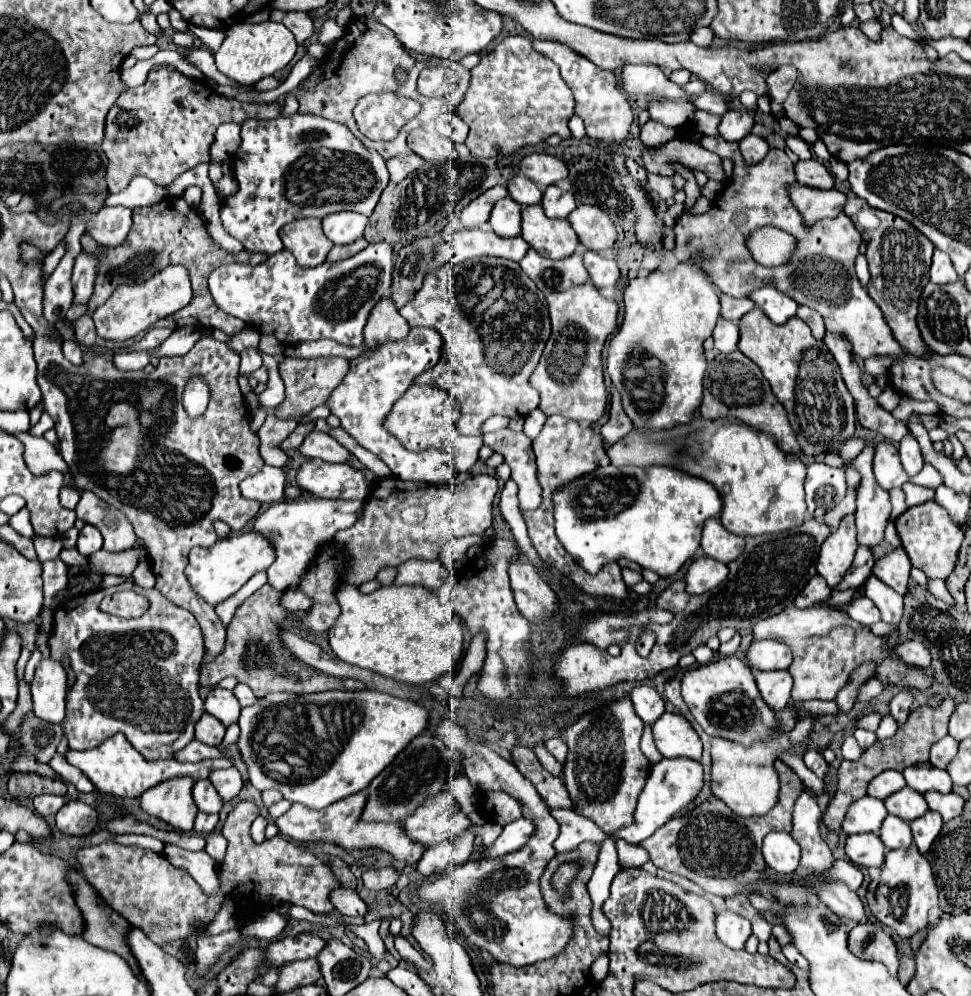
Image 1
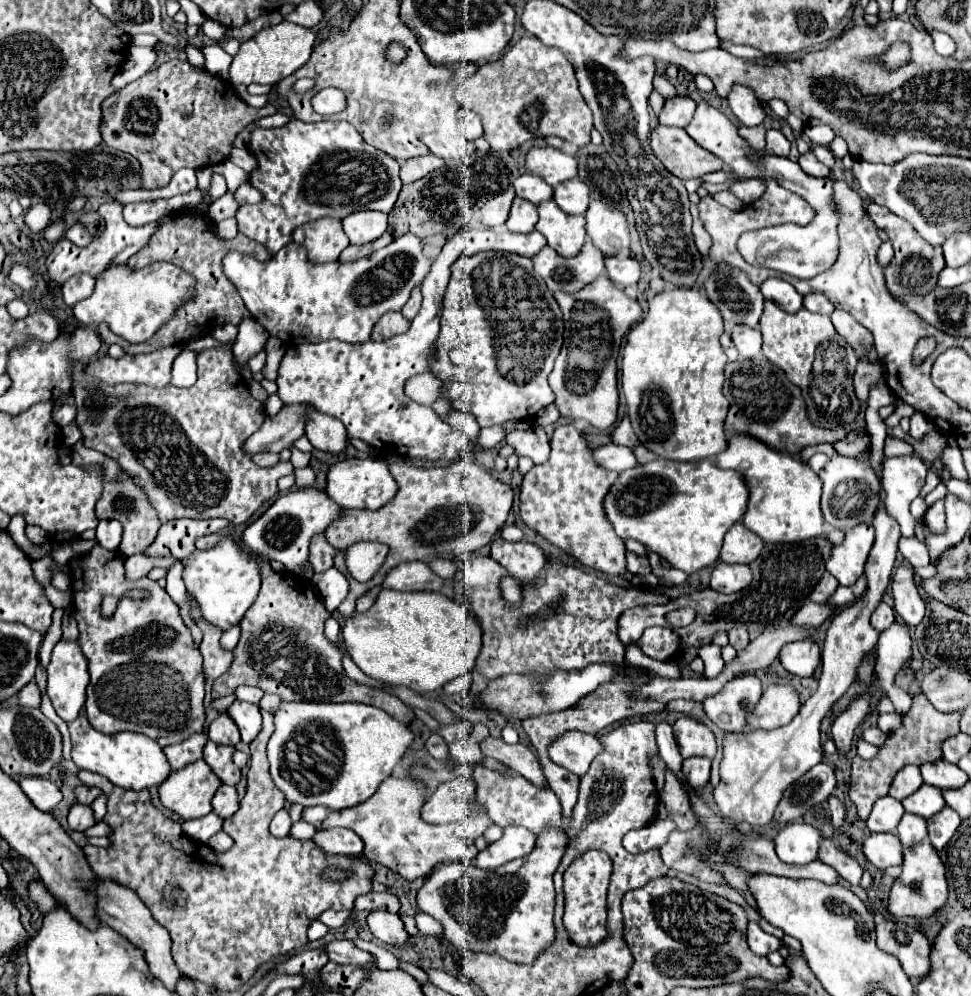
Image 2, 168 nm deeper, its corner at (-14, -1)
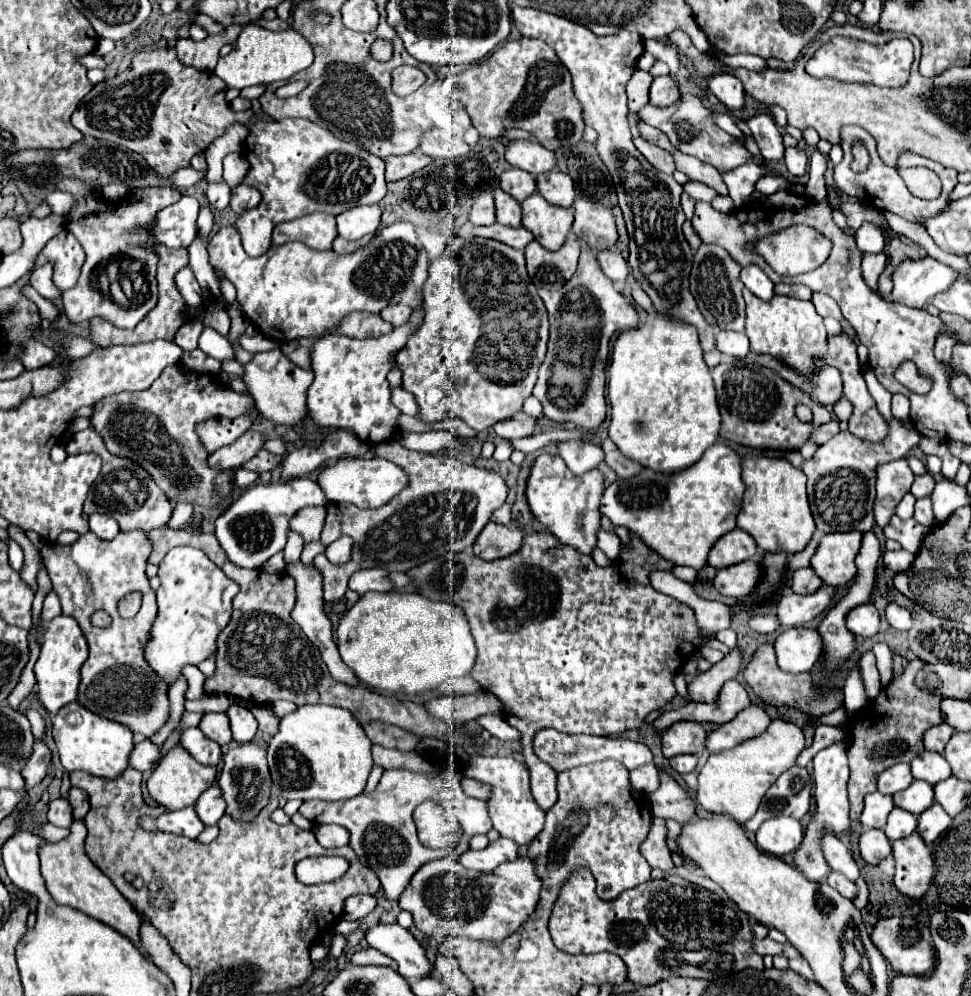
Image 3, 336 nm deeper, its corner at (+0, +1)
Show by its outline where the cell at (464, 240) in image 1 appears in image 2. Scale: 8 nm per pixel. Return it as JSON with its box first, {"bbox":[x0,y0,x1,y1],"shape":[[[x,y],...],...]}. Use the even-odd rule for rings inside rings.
{"bbox":[276,228,546,462],"shape":[[[490,228],[456,232],[456,236],[446,242],[440,256],[432,262],[432,268],[430,268],[428,276],[424,278],[422,308],[420,308],[418,316],[412,320],[412,326],[406,334],[400,334],[400,336],[394,336],[394,338],[388,338],[382,342],[370,340],[364,344],[348,344],[348,342],[340,342],[340,340],[328,340],[328,342],[320,342],[320,344],[300,344],[300,346],[288,348],[288,352],[284,354],[284,358],[280,362],[278,376],[276,376],[278,396],[284,400],[284,404],[308,402],[322,414],[338,418],[346,426],[348,438],[360,438],[382,454],[400,454],[400,456],[406,456],[412,460],[426,460],[426,462],[454,462],[456,458],[462,458],[462,454],[470,448],[470,440],[466,444],[466,436],[462,432],[454,430],[450,424],[440,420],[426,406],[412,402],[404,394],[404,382],[416,374],[430,372],[428,366],[432,362],[434,344],[436,344],[436,338],[440,332],[442,298],[444,298],[444,294],[440,294],[440,292],[446,290],[446,286],[450,282],[450,266],[456,262],[456,258],[460,258],[460,254],[472,256],[472,254],[478,254],[484,250],[500,250],[500,252],[510,252],[510,254],[520,254],[520,256],[532,258],[544,246],[546,246],[546,238],[536,230],[530,234],[494,232]]]}

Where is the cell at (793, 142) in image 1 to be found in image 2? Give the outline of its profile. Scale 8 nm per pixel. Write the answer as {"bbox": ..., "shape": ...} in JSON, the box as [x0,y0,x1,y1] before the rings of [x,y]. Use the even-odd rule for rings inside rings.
{"bbox":[812,146,834,168],"shape":[[[812,146],[812,154],[814,154],[822,164],[826,164],[828,168],[834,166],[834,154],[832,154],[826,146]]]}

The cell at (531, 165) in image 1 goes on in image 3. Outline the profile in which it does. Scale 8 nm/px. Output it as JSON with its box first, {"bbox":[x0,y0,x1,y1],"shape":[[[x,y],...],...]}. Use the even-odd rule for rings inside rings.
{"bbox":[504,140,556,176],"shape":[[[510,140],[510,142],[506,142],[504,158],[514,168],[526,170],[532,176],[538,176],[542,172],[550,172],[556,168],[554,152],[546,150],[542,144],[538,144],[534,140]]]}

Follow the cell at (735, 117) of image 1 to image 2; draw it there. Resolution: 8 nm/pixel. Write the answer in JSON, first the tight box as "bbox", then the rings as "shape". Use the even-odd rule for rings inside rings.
{"bbox":[728,86,766,128],"shape":[[[734,86],[732,94],[728,96],[728,104],[730,104],[732,112],[738,116],[740,124],[744,124],[748,128],[762,124],[766,118],[762,104],[756,100],[752,90],[748,90],[746,86]]]}

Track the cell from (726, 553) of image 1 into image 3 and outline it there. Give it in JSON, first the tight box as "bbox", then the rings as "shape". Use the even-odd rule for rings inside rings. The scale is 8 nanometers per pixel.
{"bbox":[708,528,758,570],"shape":[[[734,528],[732,532],[724,534],[712,546],[710,556],[708,556],[708,564],[714,566],[716,570],[722,570],[732,564],[740,564],[744,560],[750,560],[756,554],[756,550],[758,550],[758,546],[756,546],[754,538],[748,532]]]}

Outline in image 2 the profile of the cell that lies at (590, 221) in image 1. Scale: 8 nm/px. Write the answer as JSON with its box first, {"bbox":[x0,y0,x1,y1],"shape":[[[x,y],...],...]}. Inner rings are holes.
{"bbox":[586,200,630,256],"shape":[[[603,200],[590,204],[586,212],[586,232],[604,256],[618,256],[622,250],[628,250],[630,238],[626,216]]]}

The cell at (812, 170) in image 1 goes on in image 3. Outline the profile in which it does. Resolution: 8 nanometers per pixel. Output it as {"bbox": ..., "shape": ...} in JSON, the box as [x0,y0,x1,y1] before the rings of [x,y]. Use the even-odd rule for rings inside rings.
{"bbox":[784,148,808,176],"shape":[[[786,148],[784,162],[786,162],[786,168],[788,168],[788,172],[792,176],[804,176],[806,164],[808,164],[808,156],[800,148]]]}

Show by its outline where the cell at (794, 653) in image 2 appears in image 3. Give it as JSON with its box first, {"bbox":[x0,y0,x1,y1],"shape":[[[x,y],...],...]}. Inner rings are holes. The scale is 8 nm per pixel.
{"bbox":[774,628,822,674],"shape":[[[788,628],[776,638],[774,648],[782,670],[792,674],[810,672],[822,654],[822,638],[818,630]]]}

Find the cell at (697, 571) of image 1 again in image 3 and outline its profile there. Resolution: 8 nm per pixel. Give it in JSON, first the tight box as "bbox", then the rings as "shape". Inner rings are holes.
{"bbox":[714,560,762,598],"shape":[[[746,560],[718,570],[714,586],[724,596],[744,598],[750,592],[754,592],[754,584],[760,578],[762,578],[762,564],[758,564],[758,560]]]}

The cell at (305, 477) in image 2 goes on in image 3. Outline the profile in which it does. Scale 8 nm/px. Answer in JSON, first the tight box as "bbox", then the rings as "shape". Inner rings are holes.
{"bbox":[242,450,280,472],"shape":[[[260,450],[256,456],[252,456],[246,464],[242,464],[246,470],[252,470],[252,472],[264,472],[264,470],[274,470],[276,466],[280,464],[280,456],[276,454],[270,454],[266,450]]]}

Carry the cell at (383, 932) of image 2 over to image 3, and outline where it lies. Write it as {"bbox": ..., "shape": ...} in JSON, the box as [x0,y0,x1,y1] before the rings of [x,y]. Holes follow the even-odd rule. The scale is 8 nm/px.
{"bbox":[366,924,434,980],"shape":[[[378,924],[368,930],[366,940],[372,948],[384,952],[386,956],[398,962],[398,972],[406,980],[422,980],[434,972],[426,950],[418,944],[418,940],[400,924]]]}

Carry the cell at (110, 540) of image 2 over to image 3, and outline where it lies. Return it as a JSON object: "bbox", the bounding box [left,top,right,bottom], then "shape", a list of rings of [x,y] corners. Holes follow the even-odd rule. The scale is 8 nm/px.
{"bbox":[90,514,120,540],"shape":[[[90,514],[90,530],[96,536],[100,536],[102,540],[112,540],[120,532],[120,526],[118,526],[118,522],[112,516]]]}

